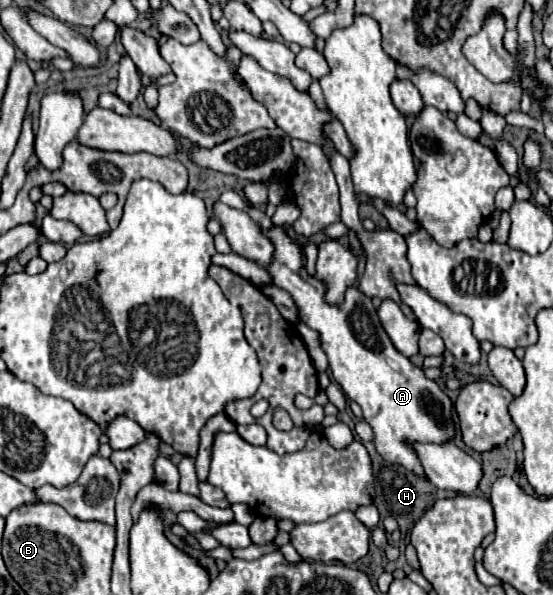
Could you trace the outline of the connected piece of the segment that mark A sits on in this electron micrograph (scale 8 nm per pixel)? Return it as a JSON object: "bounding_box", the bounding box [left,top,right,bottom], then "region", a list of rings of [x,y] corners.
{"bounding_box":[262,227,454,477],"region":[[[270,227],[270,229],[262,229],[264,235],[268,235],[268,239],[274,245],[274,255],[272,255],[272,263],[268,267],[264,267],[274,285],[288,291],[298,307],[298,315],[300,321],[304,321],[310,329],[318,331],[320,335],[320,347],[324,349],[332,375],[334,379],[340,383],[340,387],[344,389],[346,397],[350,401],[356,401],[362,407],[362,415],[364,419],[370,423],[372,431],[374,431],[374,445],[376,451],[392,463],[398,463],[418,475],[424,477],[422,465],[416,457],[416,453],[412,449],[408,449],[404,445],[404,441],[420,441],[420,443],[444,443],[450,441],[454,435],[454,421],[452,421],[452,401],[448,399],[448,395],[444,395],[444,391],[438,387],[436,381],[428,379],[424,375],[424,371],[416,365],[410,363],[408,357],[404,357],[402,353],[398,353],[392,345],[392,341],[388,339],[386,331],[380,325],[380,319],[376,315],[376,309],[372,305],[372,299],[368,295],[364,295],[356,285],[348,287],[348,291],[344,293],[344,301],[340,305],[330,305],[326,303],[326,291],[328,285],[320,279],[316,279],[314,275],[310,275],[304,267],[304,255],[302,255],[302,247],[286,233],[284,227]]]}

